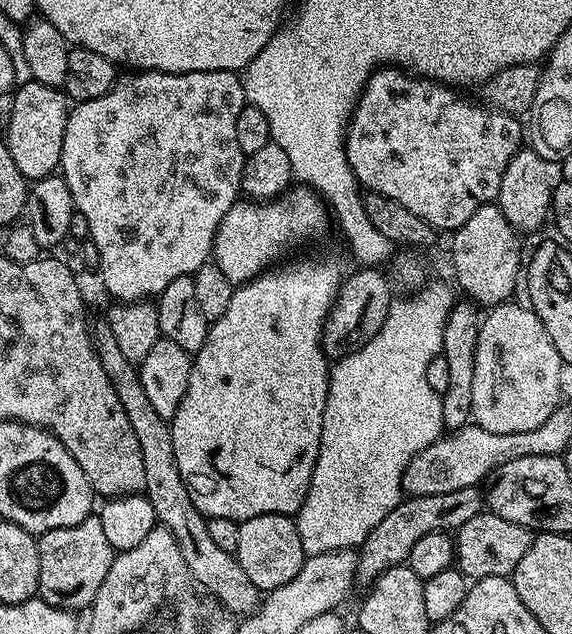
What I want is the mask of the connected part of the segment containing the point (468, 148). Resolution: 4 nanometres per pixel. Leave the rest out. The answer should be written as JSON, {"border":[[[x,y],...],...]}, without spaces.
{"border":[[[378,67],[365,84],[345,131],[347,163],[351,163],[358,185],[387,195],[395,203],[403,203],[407,211],[419,215],[419,219],[437,231],[459,230],[479,207],[496,202],[503,171],[507,171],[507,163],[511,163],[523,145],[522,122],[518,118],[499,113],[476,100],[464,101],[457,93],[460,92],[428,77],[410,75],[396,67]]]}

